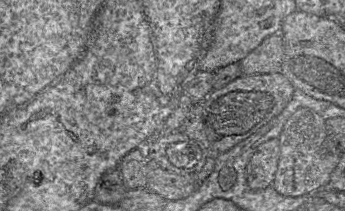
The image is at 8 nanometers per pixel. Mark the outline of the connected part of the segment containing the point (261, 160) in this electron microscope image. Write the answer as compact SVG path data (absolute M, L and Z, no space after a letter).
M273 138L259 145L246 167L247 183L252 190L271 186L280 157L279 139Z

